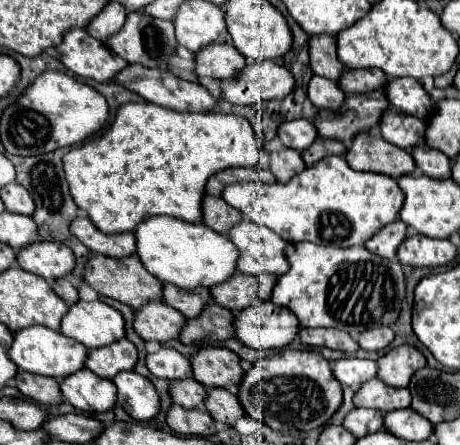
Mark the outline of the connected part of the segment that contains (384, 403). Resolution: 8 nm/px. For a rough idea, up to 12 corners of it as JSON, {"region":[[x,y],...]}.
{"region":[[378,378],[366,382],[354,404],[384,414],[412,406],[408,388],[390,388]]}

